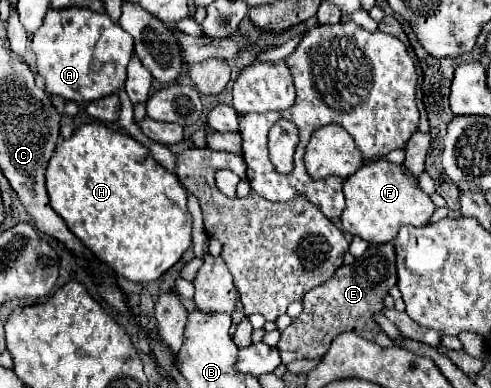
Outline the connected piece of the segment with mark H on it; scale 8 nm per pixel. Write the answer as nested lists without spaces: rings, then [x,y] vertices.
[[[102,122],[82,124],[68,140],[62,140],[46,168],[50,206],[66,222],[70,232],[118,276],[146,284],[170,270],[192,244],[192,218],[186,208],[186,190],[180,180],[164,170],[144,144],[114,132]]]

